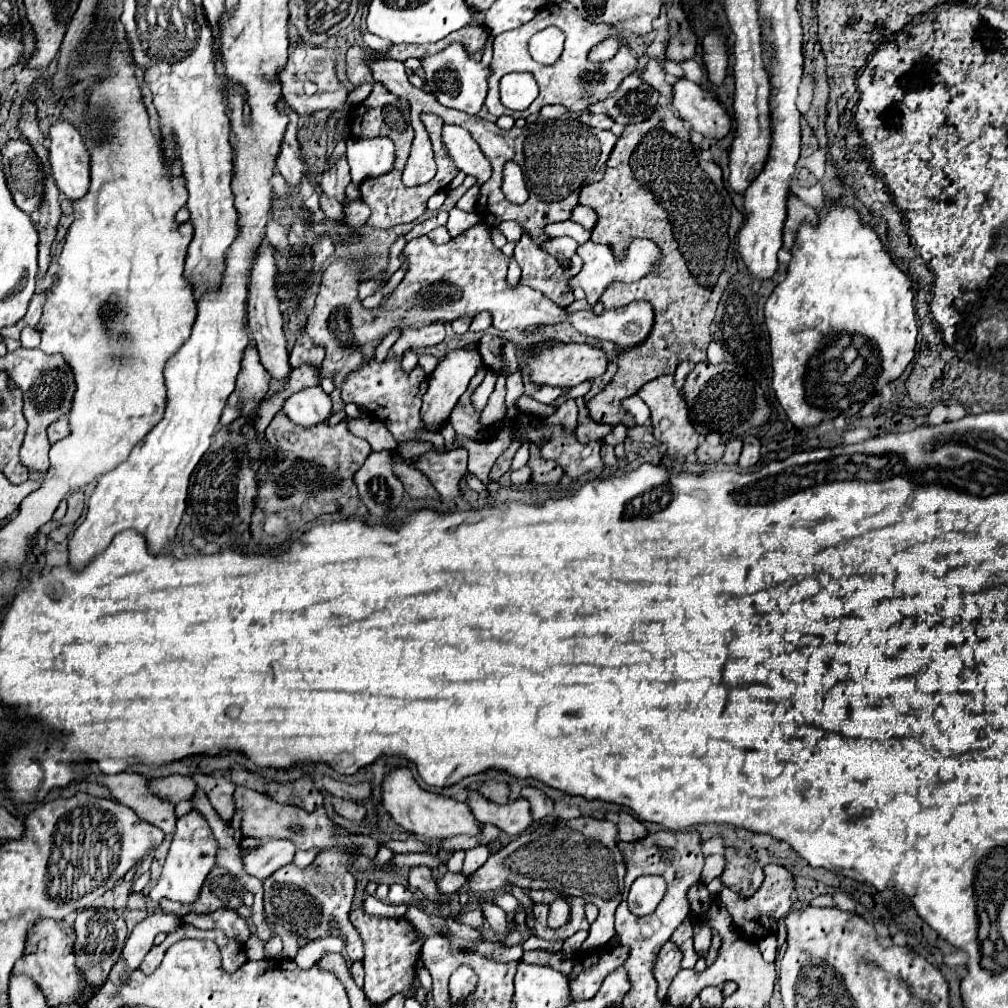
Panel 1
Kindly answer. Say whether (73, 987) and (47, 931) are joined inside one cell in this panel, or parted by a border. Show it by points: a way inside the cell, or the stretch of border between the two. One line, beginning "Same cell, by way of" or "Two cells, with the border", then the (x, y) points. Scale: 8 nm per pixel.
Same cell, by way of (66, 981), (52, 942)

